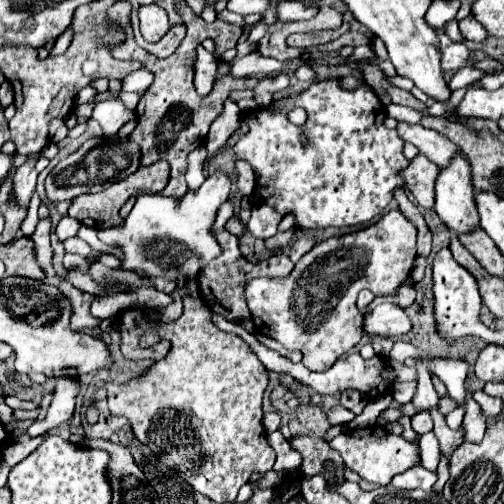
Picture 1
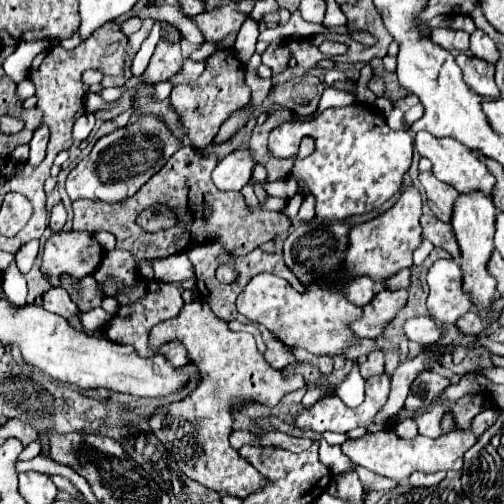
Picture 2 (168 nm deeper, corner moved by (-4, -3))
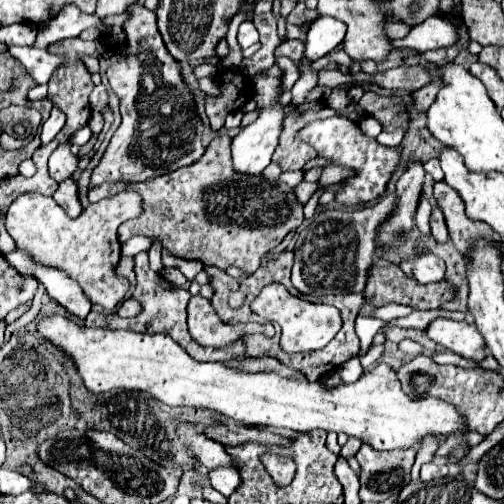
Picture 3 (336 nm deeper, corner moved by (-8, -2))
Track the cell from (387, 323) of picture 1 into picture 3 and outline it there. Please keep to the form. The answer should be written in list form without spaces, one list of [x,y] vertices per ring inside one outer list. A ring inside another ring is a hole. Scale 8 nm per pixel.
[[[438,318],[428,326],[426,332],[434,342],[444,346],[446,350],[460,354],[466,360],[482,362],[486,358],[486,342],[472,322]]]

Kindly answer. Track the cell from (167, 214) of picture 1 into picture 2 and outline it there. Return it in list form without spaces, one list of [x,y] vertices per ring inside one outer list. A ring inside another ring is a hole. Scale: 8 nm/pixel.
[[[240,149],[222,159],[212,172],[212,180],[220,191],[240,191],[252,177],[254,161],[248,149]]]

